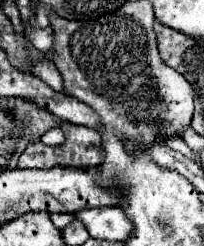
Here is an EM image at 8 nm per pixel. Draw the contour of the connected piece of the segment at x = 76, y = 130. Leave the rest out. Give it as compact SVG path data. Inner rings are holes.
M64 121L62 127L66 141L56 147L48 147L42 141L32 141L18 159L18 169L50 169L50 167L70 167L88 169L102 161L98 153L98 133L84 125L74 125Z

